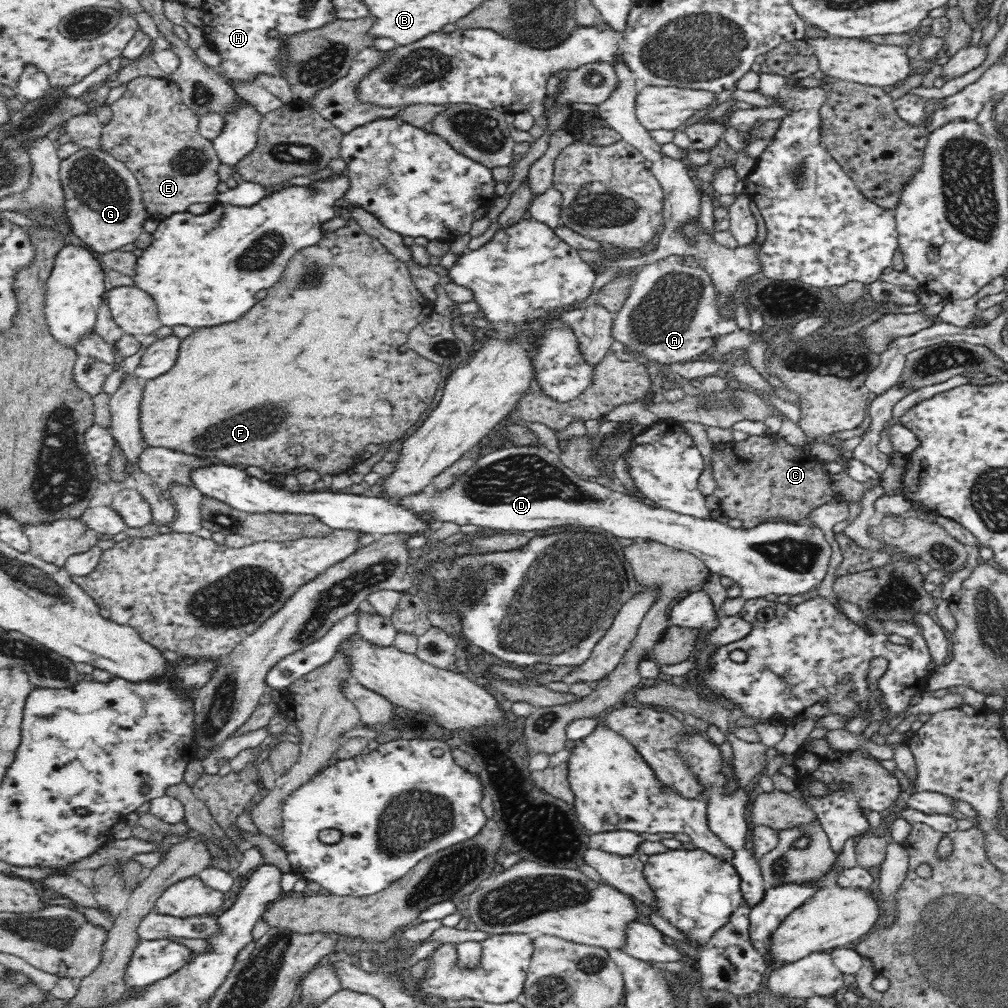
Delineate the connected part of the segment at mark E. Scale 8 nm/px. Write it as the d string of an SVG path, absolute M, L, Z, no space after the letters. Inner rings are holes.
M139 76L133 78L127 85L127 89L122 93L121 97L110 105L112 110L112 119L102 128L100 136L100 149L114 158L120 159L134 174L140 183L145 210L149 213L149 217L156 222L162 222L168 219L172 214L188 211L188 207L197 203L216 203L216 194L218 194L218 166L222 163L217 155L213 142L198 134L199 114L192 110L190 106L186 106L181 99L181 92L176 83L168 78L154 78L150 76Z

